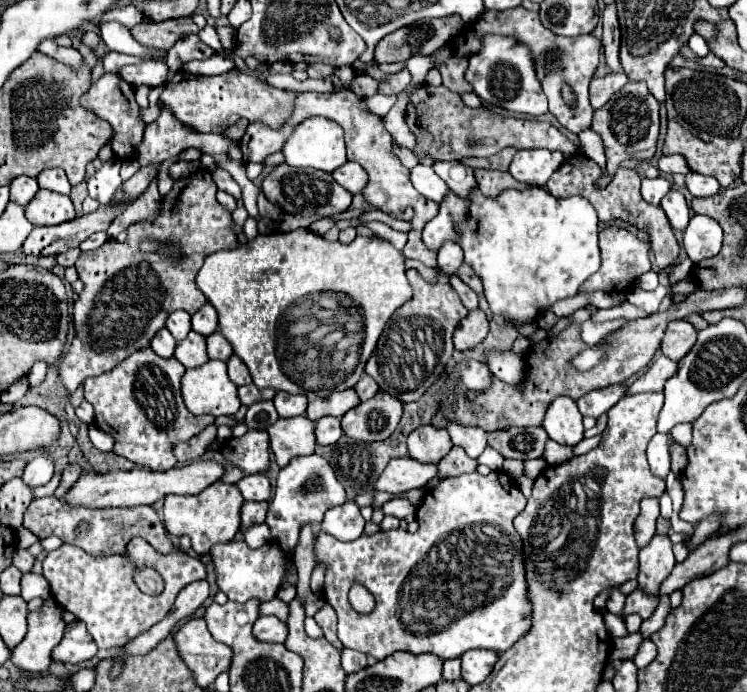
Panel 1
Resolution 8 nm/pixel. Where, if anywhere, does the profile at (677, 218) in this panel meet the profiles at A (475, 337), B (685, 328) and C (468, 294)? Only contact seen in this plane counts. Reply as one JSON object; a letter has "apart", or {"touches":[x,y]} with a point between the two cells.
{"A":"apart","B":"apart","C":"apart"}

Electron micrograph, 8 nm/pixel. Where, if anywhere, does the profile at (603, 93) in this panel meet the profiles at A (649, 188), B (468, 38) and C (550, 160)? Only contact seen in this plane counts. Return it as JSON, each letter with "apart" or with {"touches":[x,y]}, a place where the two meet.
{"A":"apart","B":{"touches":[588,94]},"C":"apart"}

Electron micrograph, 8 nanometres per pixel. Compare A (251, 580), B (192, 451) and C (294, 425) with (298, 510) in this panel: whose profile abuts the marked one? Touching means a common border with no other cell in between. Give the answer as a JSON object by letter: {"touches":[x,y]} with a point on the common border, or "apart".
{"A":{"touches":[280,547]},"B":"apart","C":{"touches":[296,456]}}

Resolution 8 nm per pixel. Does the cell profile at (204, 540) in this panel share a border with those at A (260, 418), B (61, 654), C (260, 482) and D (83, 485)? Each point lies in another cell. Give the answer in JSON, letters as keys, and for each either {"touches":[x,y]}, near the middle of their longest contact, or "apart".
{"A":"apart","B":"apart","C":{"touches":[239,491]},"D":{"touches":[191,494]}}

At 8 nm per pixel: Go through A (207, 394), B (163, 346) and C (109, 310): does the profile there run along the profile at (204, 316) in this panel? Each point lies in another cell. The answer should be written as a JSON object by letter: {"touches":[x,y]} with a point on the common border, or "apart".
{"A":"apart","B":"apart","C":{"touches":[200,308]}}

